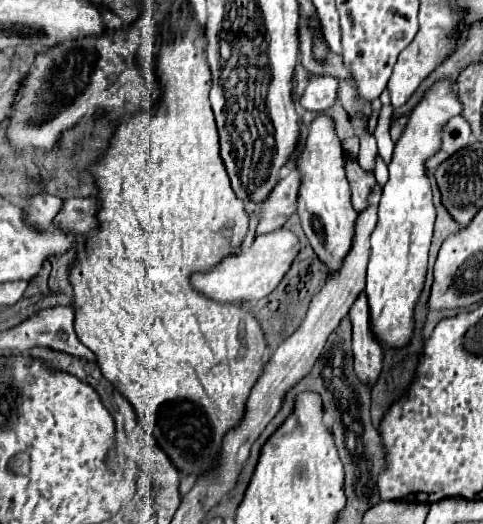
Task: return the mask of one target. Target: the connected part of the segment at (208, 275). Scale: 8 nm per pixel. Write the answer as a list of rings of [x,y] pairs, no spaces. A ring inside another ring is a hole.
[[[277,229],[273,233],[257,235],[251,247],[223,257],[223,261],[219,261],[215,267],[211,267],[205,273],[203,271],[193,273],[191,285],[197,293],[205,295],[211,301],[233,303],[233,305],[255,303],[257,299],[269,295],[279,285],[279,281],[291,267],[291,261],[295,259],[297,253],[299,253],[299,241],[287,229]]]

